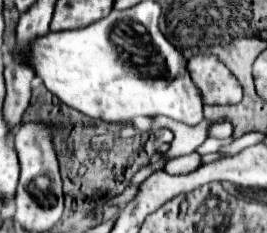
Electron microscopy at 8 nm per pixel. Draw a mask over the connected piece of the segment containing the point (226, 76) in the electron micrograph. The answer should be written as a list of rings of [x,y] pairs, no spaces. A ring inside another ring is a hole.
[[[194,56],[188,62],[188,72],[202,94],[202,104],[240,102],[240,84],[218,58]]]

